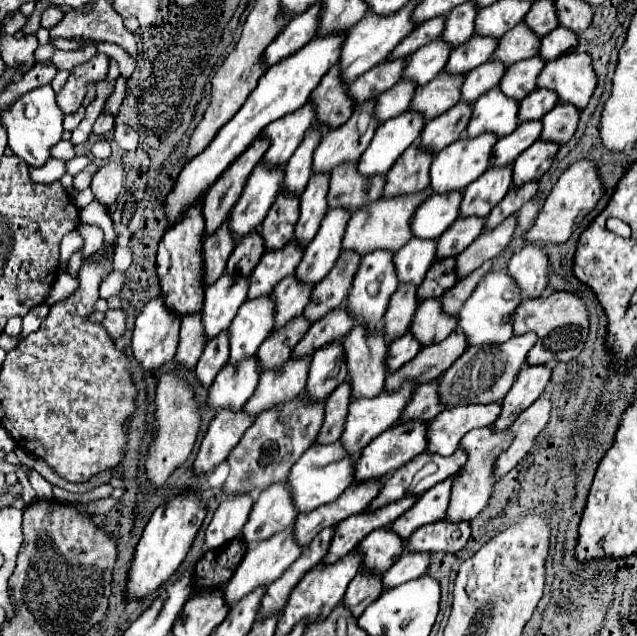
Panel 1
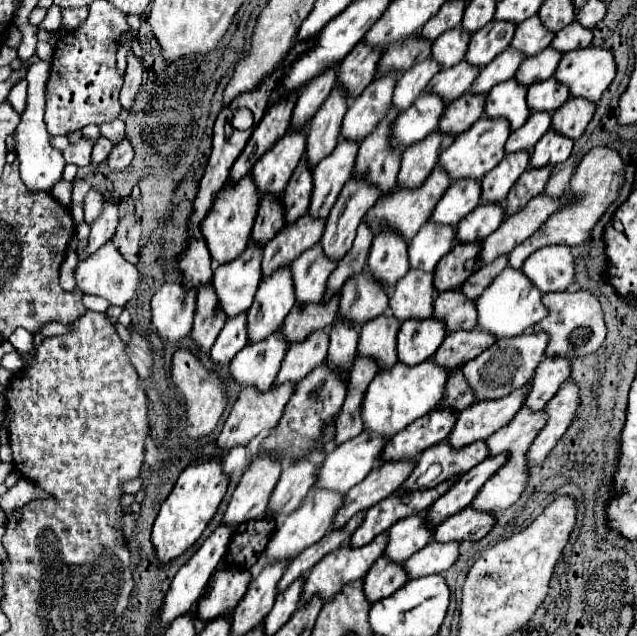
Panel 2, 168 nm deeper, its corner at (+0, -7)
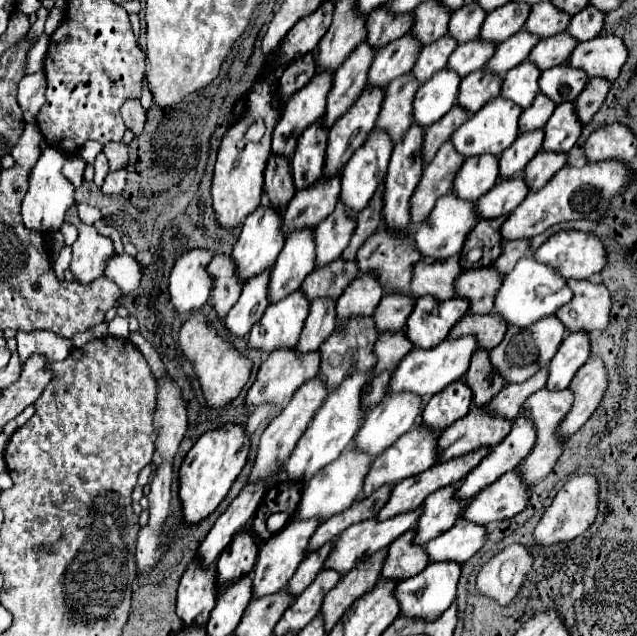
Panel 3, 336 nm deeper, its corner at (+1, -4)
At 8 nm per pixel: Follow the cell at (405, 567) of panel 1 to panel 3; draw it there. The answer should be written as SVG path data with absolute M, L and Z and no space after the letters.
M460 519L452 529L426 543L426 551L430 555L430 561L464 563L482 549L486 535L488 531L484 525L466 523L466 519Z

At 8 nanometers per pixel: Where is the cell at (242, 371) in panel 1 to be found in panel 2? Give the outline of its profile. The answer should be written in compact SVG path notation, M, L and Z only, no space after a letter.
M277 330L269 338L247 344L229 364L229 376L241 386L253 386L257 392L267 392L281 368L283 354L287 352L287 342Z

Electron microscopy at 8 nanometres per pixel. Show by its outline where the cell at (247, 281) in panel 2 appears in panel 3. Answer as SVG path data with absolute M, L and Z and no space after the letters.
M264 201L262 205L256 207L256 211L250 213L250 217L246 217L244 229L232 251L232 259L238 263L238 277L242 281L246 281L246 279L262 273L264 269L272 267L274 259L278 257L278 253L284 247L284 239L286 239L286 235L282 235L282 211L272 207L268 201Z

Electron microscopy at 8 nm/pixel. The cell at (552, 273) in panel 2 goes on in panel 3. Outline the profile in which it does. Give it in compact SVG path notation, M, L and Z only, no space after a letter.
M578 229L558 231L552 237L548 237L534 253L534 259L538 259L540 263L546 263L546 265L552 265L566 279L590 279L590 277L598 275L608 263L604 243L594 233L586 233L586 231L578 231Z

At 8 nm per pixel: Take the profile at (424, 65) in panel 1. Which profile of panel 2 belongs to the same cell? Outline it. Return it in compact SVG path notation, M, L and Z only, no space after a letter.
M459 26L453 30L443 32L435 42L433 42L433 50L431 50L431 58L435 62L439 62L441 68L451 68L455 64L459 64L467 52L467 44L469 44L469 34L463 32Z

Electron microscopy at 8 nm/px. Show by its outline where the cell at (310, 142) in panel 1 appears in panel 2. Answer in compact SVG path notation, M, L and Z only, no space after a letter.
M335 86L325 104L319 108L319 114L315 114L315 118L309 122L307 148L305 148L305 162L309 170L313 170L317 162L321 162L327 154L331 154L333 146L339 140L339 128L345 112L347 112L345 92Z

